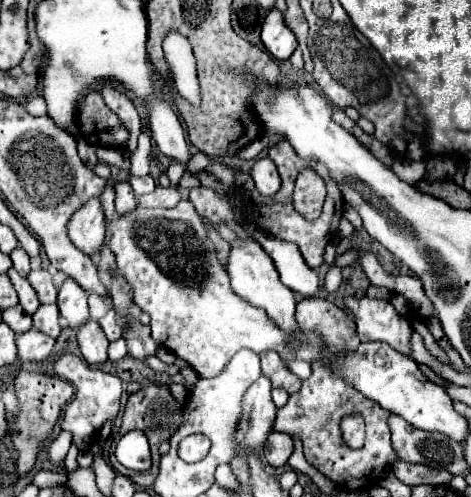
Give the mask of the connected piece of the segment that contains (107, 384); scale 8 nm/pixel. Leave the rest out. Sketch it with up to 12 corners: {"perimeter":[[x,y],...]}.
{"perimeter":[[75,354],[53,364],[75,388],[61,430],[87,452],[117,418],[123,382]]}

